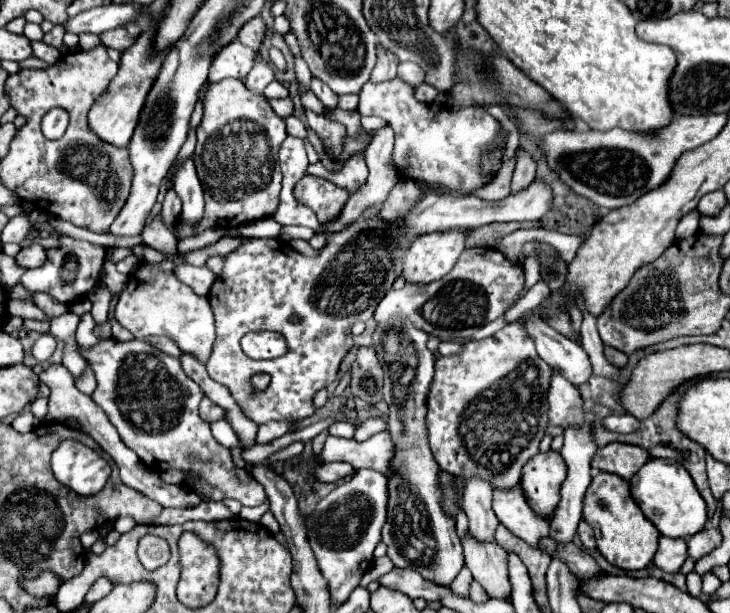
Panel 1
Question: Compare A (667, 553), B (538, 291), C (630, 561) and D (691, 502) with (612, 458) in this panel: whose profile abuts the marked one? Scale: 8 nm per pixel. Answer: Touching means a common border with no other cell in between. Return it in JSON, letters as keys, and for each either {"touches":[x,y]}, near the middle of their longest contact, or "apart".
{"A":"apart","B":"apart","C":{"touches":[616,474]},"D":{"touches":[639,469]}}

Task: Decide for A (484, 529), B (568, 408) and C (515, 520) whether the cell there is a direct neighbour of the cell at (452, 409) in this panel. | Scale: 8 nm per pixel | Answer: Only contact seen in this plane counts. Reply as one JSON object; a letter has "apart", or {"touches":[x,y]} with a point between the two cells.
{"A":{"touches":[480,479]},"B":{"touches":[547,396]},"C":{"touches":[506,488]}}

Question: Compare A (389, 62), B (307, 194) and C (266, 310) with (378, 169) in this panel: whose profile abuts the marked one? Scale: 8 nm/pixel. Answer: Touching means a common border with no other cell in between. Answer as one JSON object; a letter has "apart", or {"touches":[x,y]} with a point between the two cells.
{"A":"apart","B":{"touches":[339,212]},"C":{"touches":[344,227]}}

